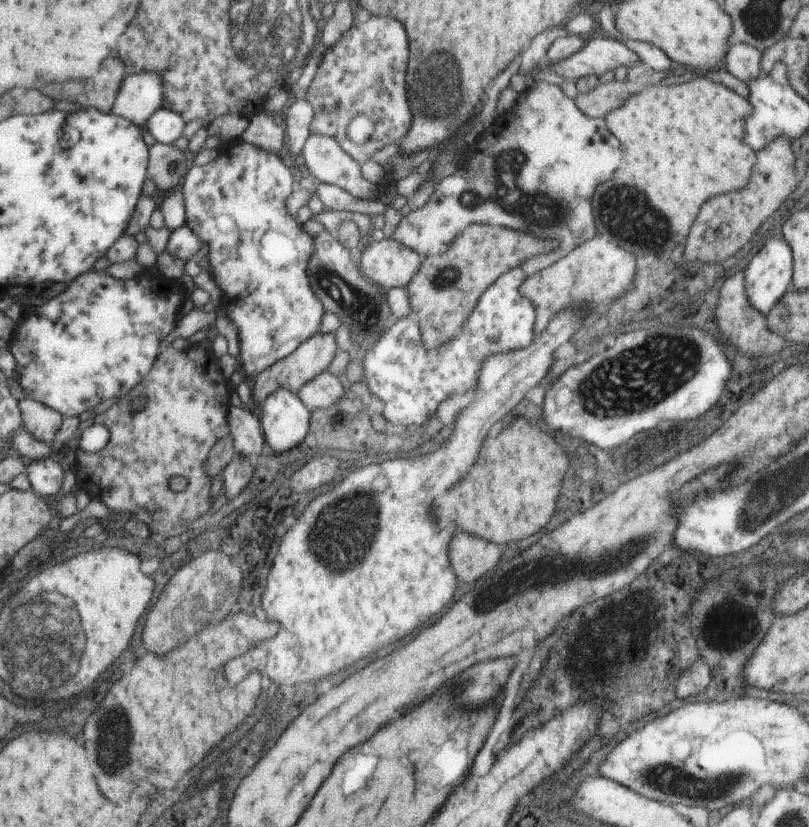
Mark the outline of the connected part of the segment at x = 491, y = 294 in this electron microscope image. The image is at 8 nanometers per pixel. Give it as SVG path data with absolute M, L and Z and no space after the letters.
M516 267L500 275L480 296L476 308L471 312L471 315L468 317L466 324L463 324L458 336L453 341L450 341L448 344L439 346L435 349L427 349L423 346L421 341L421 334L419 330L418 320L415 316L406 317L405 319L400 319L396 321L392 326L388 327L385 332L379 337L378 341L375 341L375 344L368 349L368 352L362 353L361 358L364 360L363 368L364 372L364 383L371 390L372 393L378 396L379 400L383 403L383 418L387 422L397 425L410 425L411 427L422 427L426 424L426 420L430 416L435 416L436 408L440 406L440 402L450 398L450 396L464 395L468 392L474 392L474 388L479 383L479 374L480 369L482 368L483 361L488 357L494 356L498 353L512 353L515 350L526 348L532 340L536 337L533 330L535 327L536 313L534 305L519 291L520 285L524 282L526 276L520 267Z

